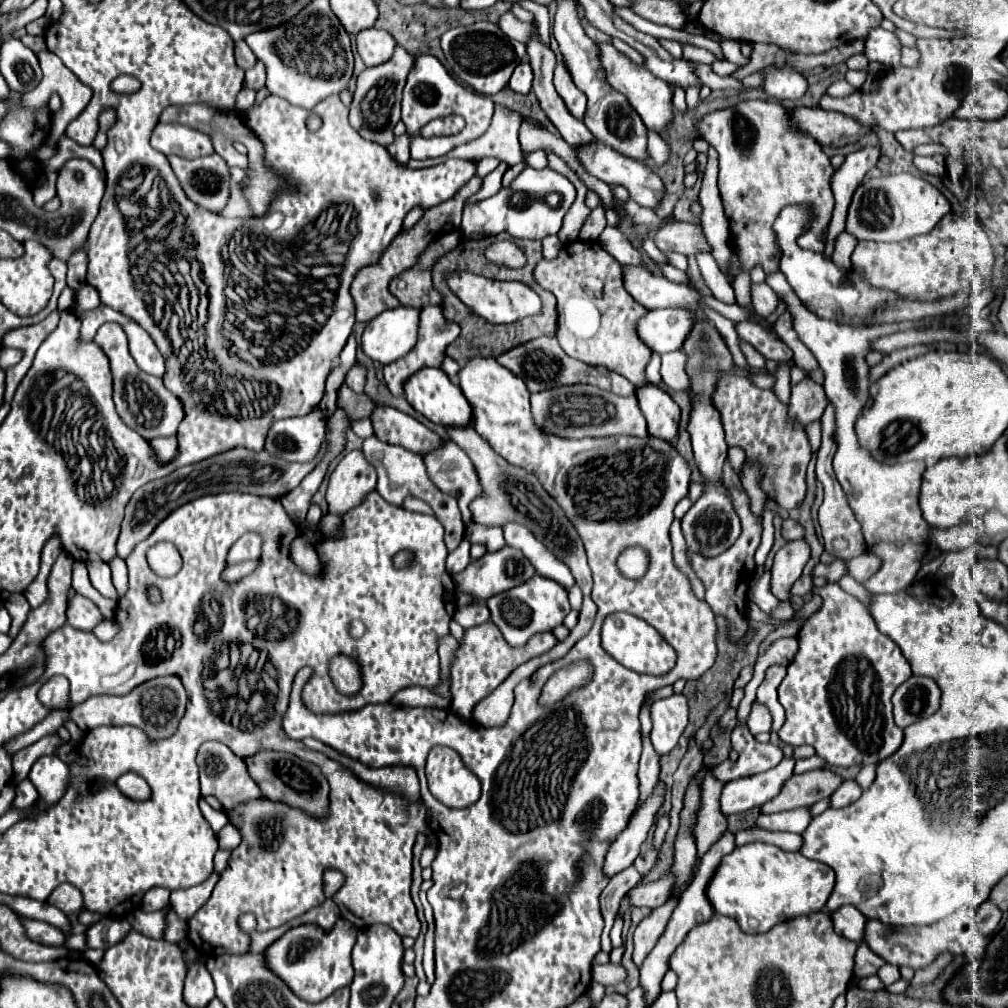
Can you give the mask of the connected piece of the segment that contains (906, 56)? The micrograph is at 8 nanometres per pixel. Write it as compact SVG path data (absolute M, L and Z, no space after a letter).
M904 47L900 49L902 57L900 57L900 63L902 65L908 65L908 67L916 67L918 65L918 59L920 59L920 53L916 49L910 49L910 47Z

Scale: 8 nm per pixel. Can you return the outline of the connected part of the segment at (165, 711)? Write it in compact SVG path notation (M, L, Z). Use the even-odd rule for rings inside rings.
M170 675L170 677L158 677L158 679L150 679L142 685L138 685L136 689L132 689L128 695L94 695L88 701L72 707L70 713L50 713L44 721L40 721L38 725L34 725L28 733L12 739L8 743L8 751L16 753L22 747L28 747L32 743L36 743L38 739L56 733L64 721L74 721L82 731L90 731L98 725L134 725L138 729L142 729L150 739L166 739L170 735L176 733L178 727L178 709L186 707L186 691L184 685L180 683L178 677ZM56 725L56 727L54 727Z

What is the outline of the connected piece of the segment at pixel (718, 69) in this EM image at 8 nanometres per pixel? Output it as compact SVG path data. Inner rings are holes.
M725 60L715 61L711 68L716 74L720 76L730 76L739 69L739 66Z

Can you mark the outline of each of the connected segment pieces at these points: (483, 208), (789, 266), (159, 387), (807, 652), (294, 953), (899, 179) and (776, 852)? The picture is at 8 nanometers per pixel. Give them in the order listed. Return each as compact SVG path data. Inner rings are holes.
M526 167L524 173L520 173L520 177L516 177L516 181L508 189L500 189L494 197L464 207L462 233L464 235L510 233L512 237L518 237L518 239L544 239L546 235L554 235L560 231L562 219L570 209L570 205L574 203L574 197L576 197L576 189L564 175L552 171L550 167L546 169ZM550 193L560 195L558 207L550 207L546 203L546 195Z
M801 205L785 207L778 213L772 229L776 235L776 245L780 249L780 271L786 275L788 283L792 285L792 289L796 291L800 301L804 301L804 305L812 313L816 313L818 317L824 317L824 319L846 315L854 323L860 323L866 319L868 313L878 309L882 303L886 303L890 299L900 299L900 297L896 297L896 293L884 293L884 289L872 289L872 287L864 285L864 281L860 281L860 275L856 271L844 273L842 269L838 269L832 263L832 259L824 259L824 255L800 249L797 238L808 228L810 219L814 217L810 205L809 218L807 214L804 215L804 210L804 205L803 207Z
M116 323L102 325L98 329L98 333L94 335L94 343L100 345L100 349L106 353L106 357L110 361L114 403L118 407L118 413L122 417L132 417L132 419L124 419L128 425L154 425L152 437L158 437L158 439L150 439L150 445L154 447L160 461L164 461L164 463L172 461L178 453L176 437L160 437L160 435L176 433L176 427L184 417L182 403L164 387L160 377L152 377L152 375L138 369L136 361L132 359L132 355L128 351L128 341L124 337L124 331Z
M828 583L814 589L824 599L818 613L814 613L798 633L800 649L788 665L788 673L778 687L778 701L786 709L786 721L778 731L778 737L792 745L812 745L816 755L826 759L834 767L852 767L880 763L890 757L902 745L902 729L892 721L890 697L910 675L910 665L900 647L886 635L882 635L868 613L868 609L848 595L838 583Z
M338 919L330 931L324 931L318 925L298 925L294 929L288 929L278 941L274 941L266 949L268 965L272 965L272 971L278 977L284 977L288 987L300 999L318 1003L320 999L330 997L336 989L352 983L354 969L350 953L354 943L356 943L356 927L348 921L344 921L342 927L342 919Z
M910 173L884 175L868 179L856 189L848 209L846 231L856 239L902 241L932 231L946 213L950 213L948 199L926 179Z
M746 843L742 847L736 847L722 859L720 867L716 869L708 885L708 899L712 901L716 913L732 917L744 933L764 933L786 919L822 911L834 889L834 883L836 883L834 871L820 861L806 859L802 853L782 851L776 845L768 843Z

